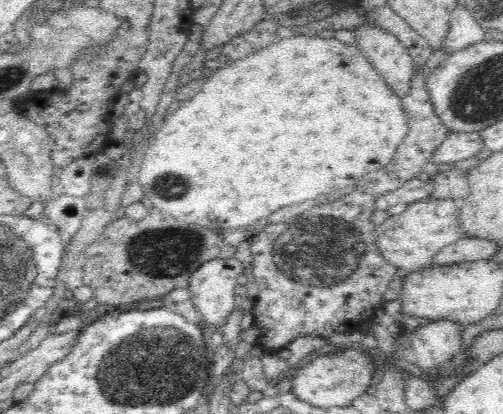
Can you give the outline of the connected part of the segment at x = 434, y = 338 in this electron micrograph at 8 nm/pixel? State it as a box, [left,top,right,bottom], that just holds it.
[410,319,464,371]

